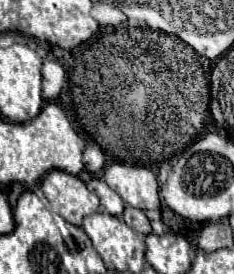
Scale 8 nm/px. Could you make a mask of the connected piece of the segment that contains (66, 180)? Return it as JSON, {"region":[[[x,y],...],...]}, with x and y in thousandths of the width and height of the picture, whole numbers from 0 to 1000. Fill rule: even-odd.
{"region":[[[269,620],[201,628],[175,657],[175,693],[218,745],[218,766],[321,825],[346,825],[363,788],[423,766],[415,708],[380,701],[338,642]]]}

